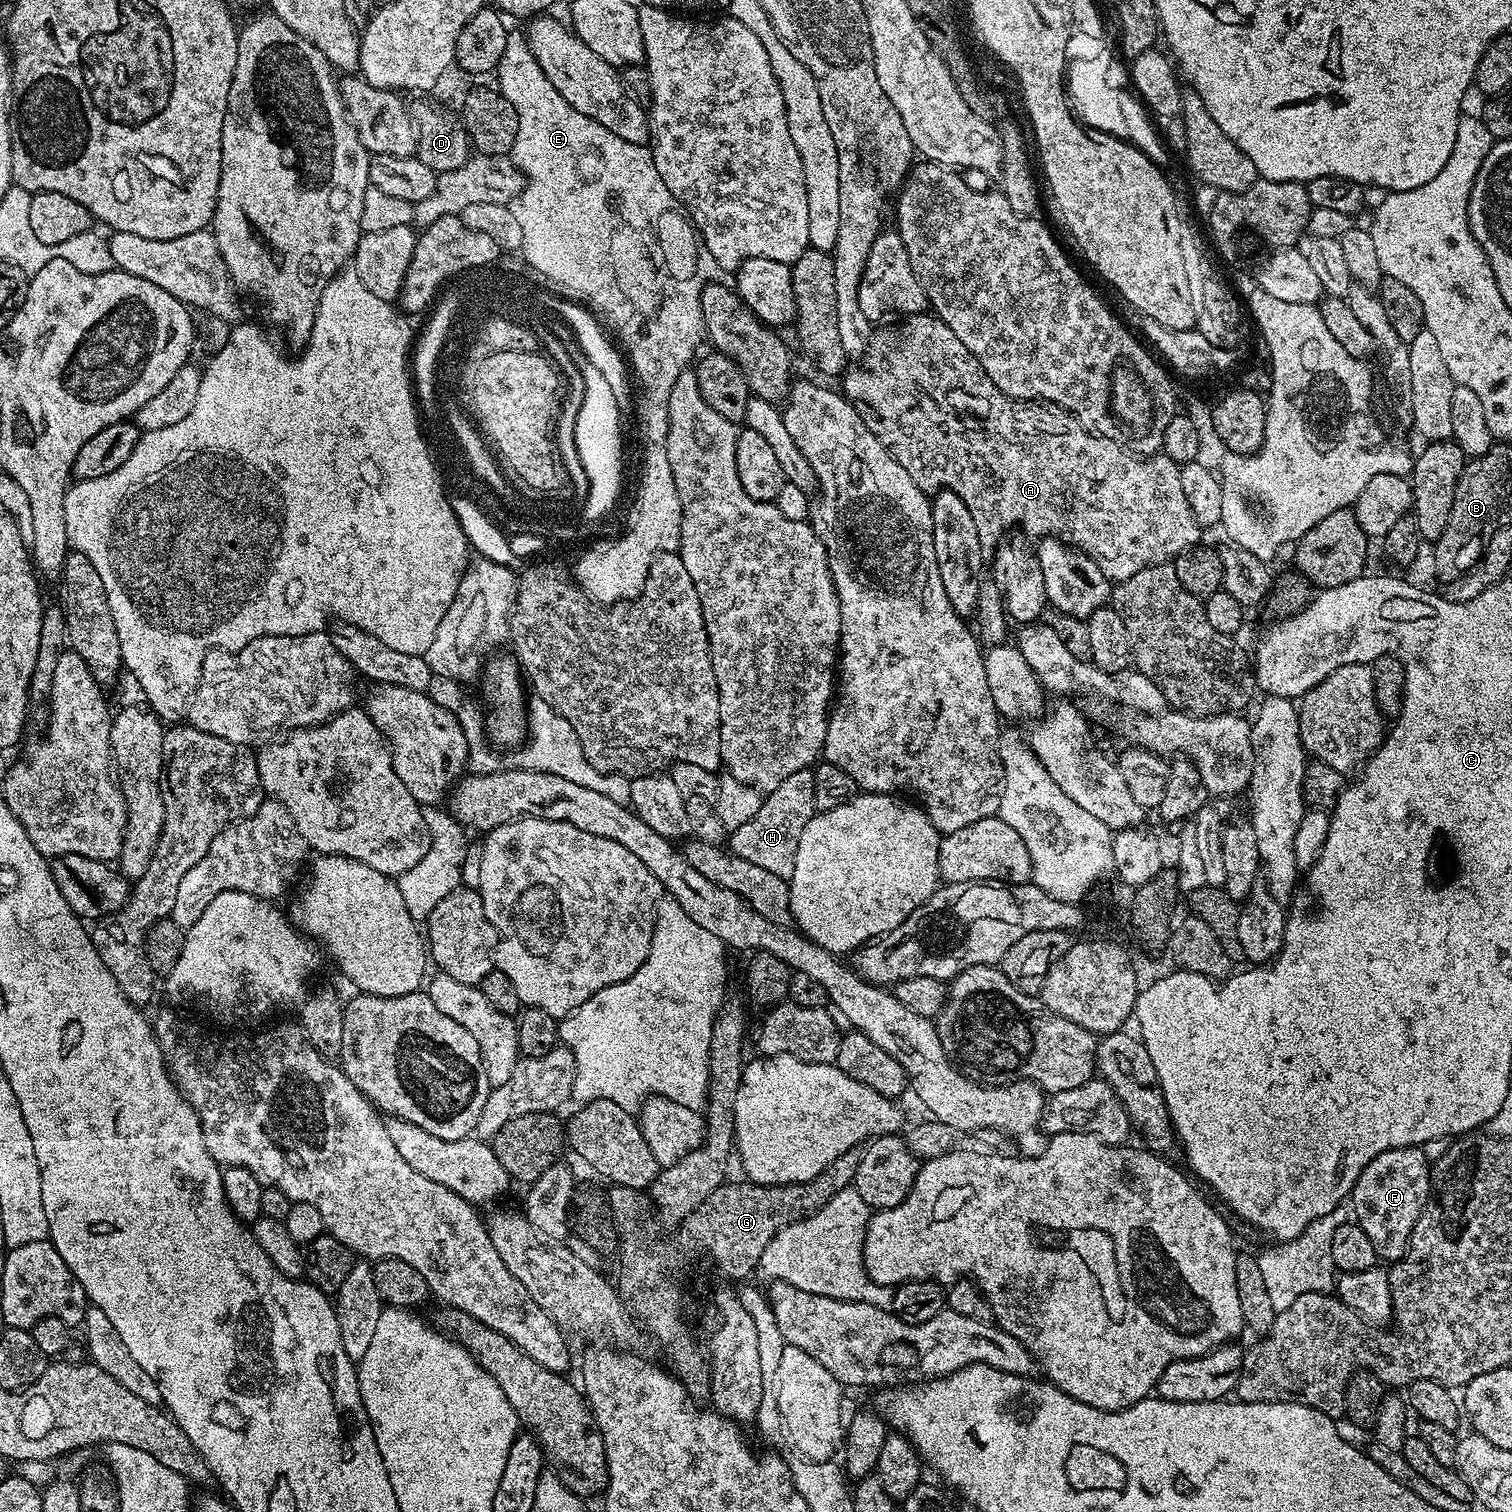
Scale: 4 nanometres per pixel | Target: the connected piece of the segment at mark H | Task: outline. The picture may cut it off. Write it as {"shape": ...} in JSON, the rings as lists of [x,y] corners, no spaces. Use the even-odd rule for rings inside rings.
{"shape":[[[803,768],[798,770],[798,774],[790,774],[782,786],[761,799],[758,814],[754,814],[750,822],[731,829],[730,851],[738,858],[746,858],[746,862],[754,862],[771,870],[778,874],[778,878],[791,881],[794,858],[798,854],[798,838],[802,838],[806,822],[810,822],[817,811],[814,802],[814,771],[812,768]]]}

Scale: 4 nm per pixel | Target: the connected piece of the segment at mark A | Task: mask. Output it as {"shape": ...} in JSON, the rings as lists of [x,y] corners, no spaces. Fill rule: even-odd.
{"shape":[[[935,314],[909,315],[897,328],[877,327],[872,334],[872,340],[868,344],[868,351],[863,357],[864,368],[849,367],[843,373],[844,388],[843,395],[847,396],[853,404],[859,406],[866,413],[864,421],[869,430],[882,442],[882,446],[914,478],[914,482],[926,494],[935,494],[941,490],[947,490],[958,494],[962,502],[966,502],[966,510],[974,517],[974,526],[978,526],[978,538],[982,542],[985,553],[995,553],[996,545],[1000,543],[1007,528],[1015,524],[1021,524],[1023,535],[1028,538],[1043,538],[1054,536],[1058,540],[1071,544],[1073,548],[1089,556],[1094,562],[1098,562],[1098,570],[1106,574],[1106,578],[1113,582],[1119,582],[1138,574],[1138,570],[1151,568],[1154,564],[1166,564],[1175,561],[1180,553],[1187,548],[1195,548],[1201,543],[1200,535],[1202,529],[1199,522],[1190,512],[1190,502],[1186,502],[1186,493],[1182,491],[1182,478],[1180,477],[1181,465],[1172,461],[1169,456],[1157,454],[1151,458],[1145,458],[1135,452],[1123,448],[1118,442],[1114,442],[1105,436],[1098,436],[1083,428],[1076,417],[1043,402],[1029,402],[1026,400],[1014,400],[1007,396],[982,370],[978,358],[962,346],[962,338],[946,326],[939,316]]]}

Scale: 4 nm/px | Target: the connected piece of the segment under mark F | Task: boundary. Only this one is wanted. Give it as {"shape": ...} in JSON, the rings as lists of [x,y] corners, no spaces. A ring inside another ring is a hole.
{"shape":[[[1420,1146],[1386,1150],[1374,1157],[1351,1185],[1351,1215],[1355,1223],[1366,1230],[1370,1242],[1374,1242],[1374,1250],[1381,1261],[1395,1262],[1408,1251],[1408,1239],[1428,1201],[1432,1174],[1430,1160],[1424,1157],[1424,1152]]]}

